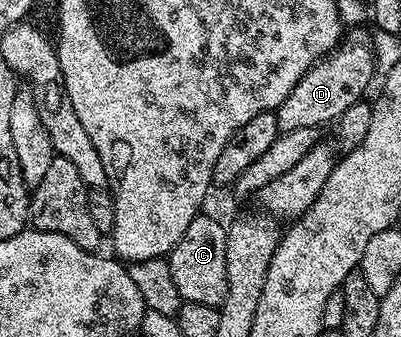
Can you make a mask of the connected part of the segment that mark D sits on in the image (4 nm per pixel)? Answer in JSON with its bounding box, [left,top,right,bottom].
[276,26,375,133]

